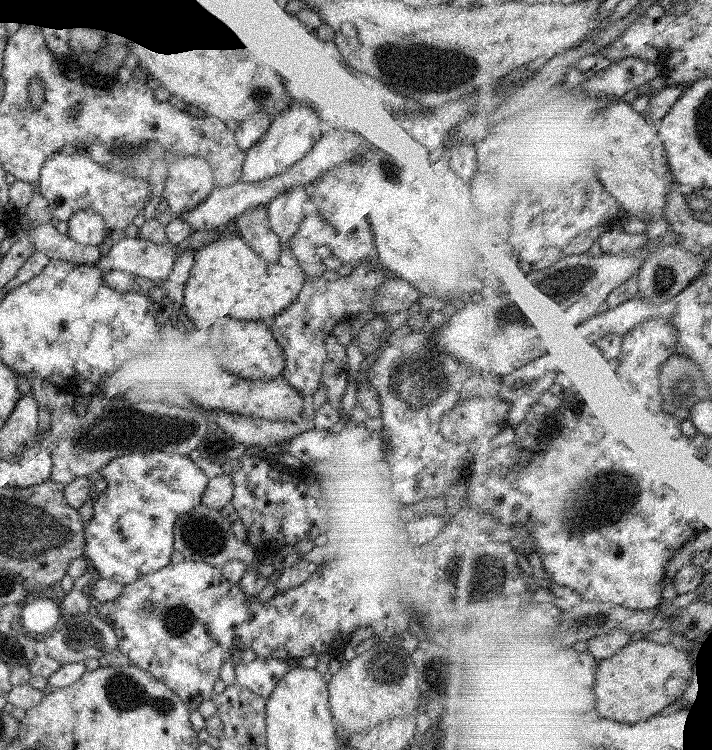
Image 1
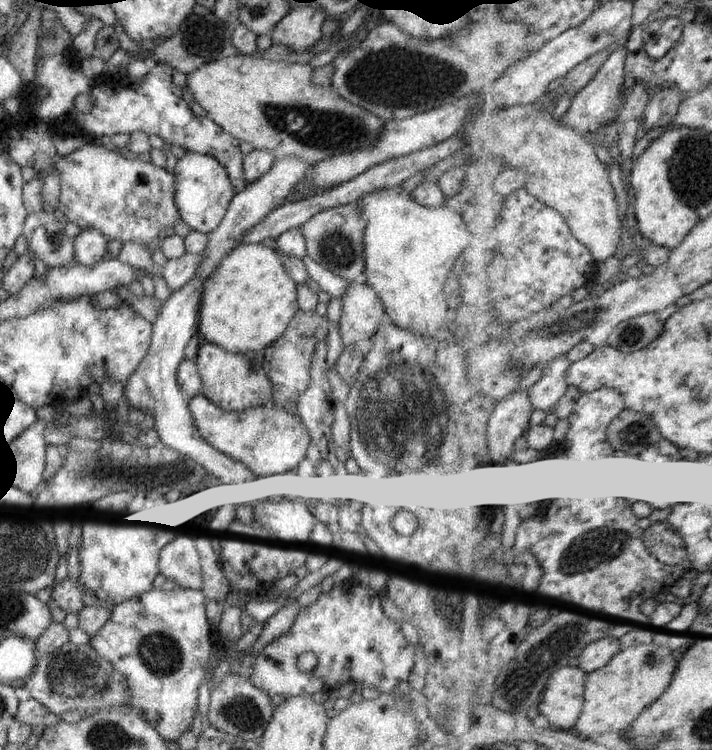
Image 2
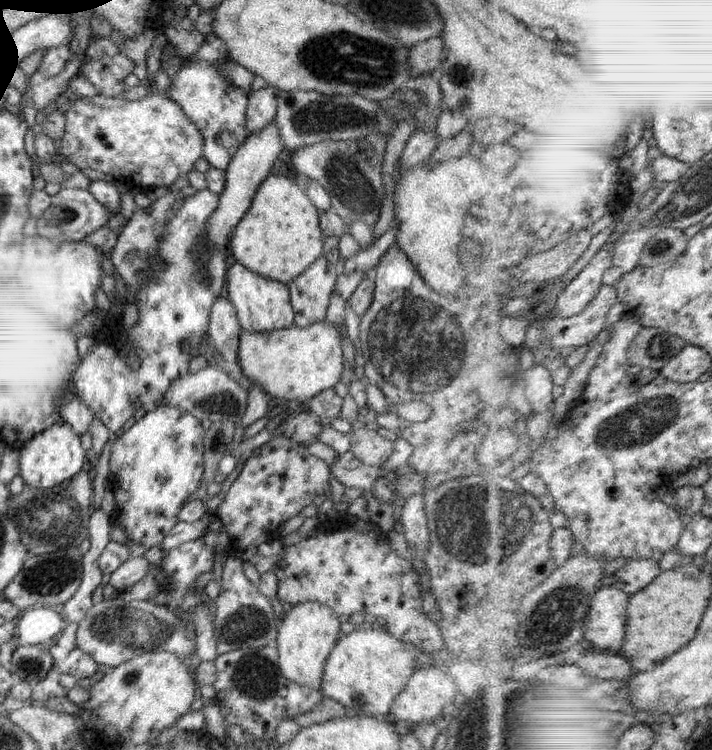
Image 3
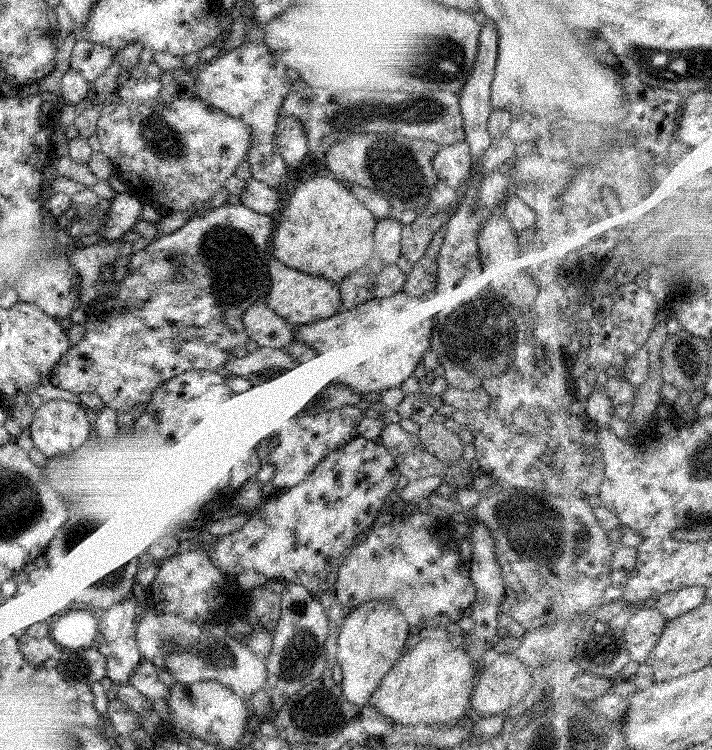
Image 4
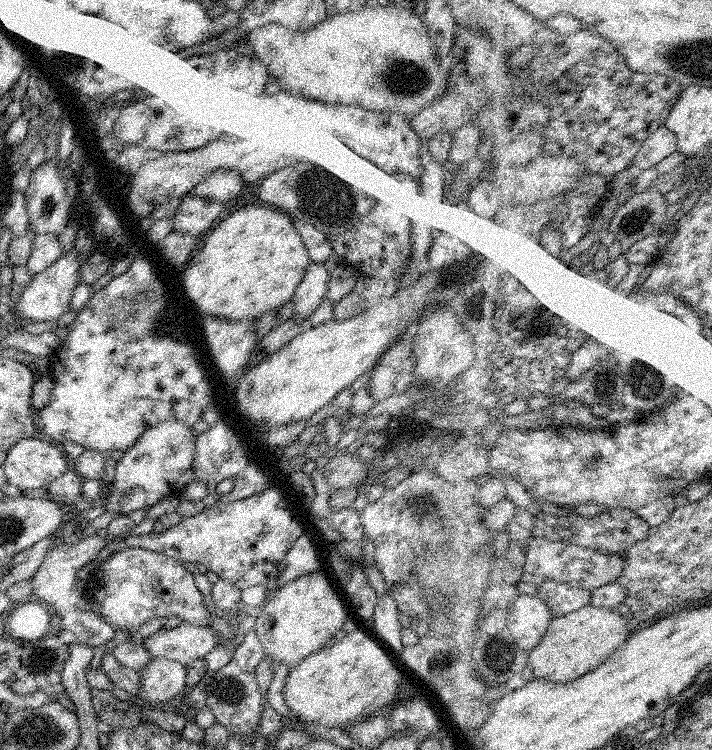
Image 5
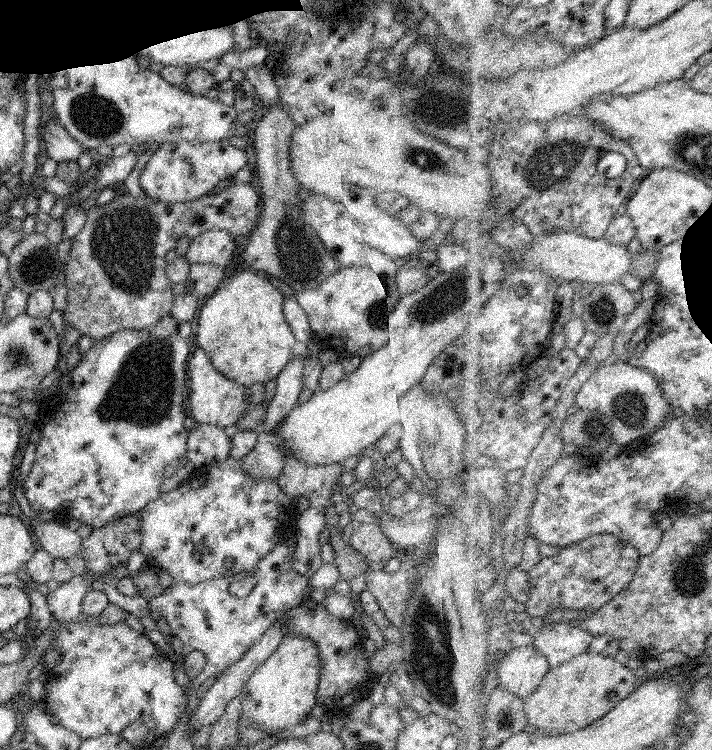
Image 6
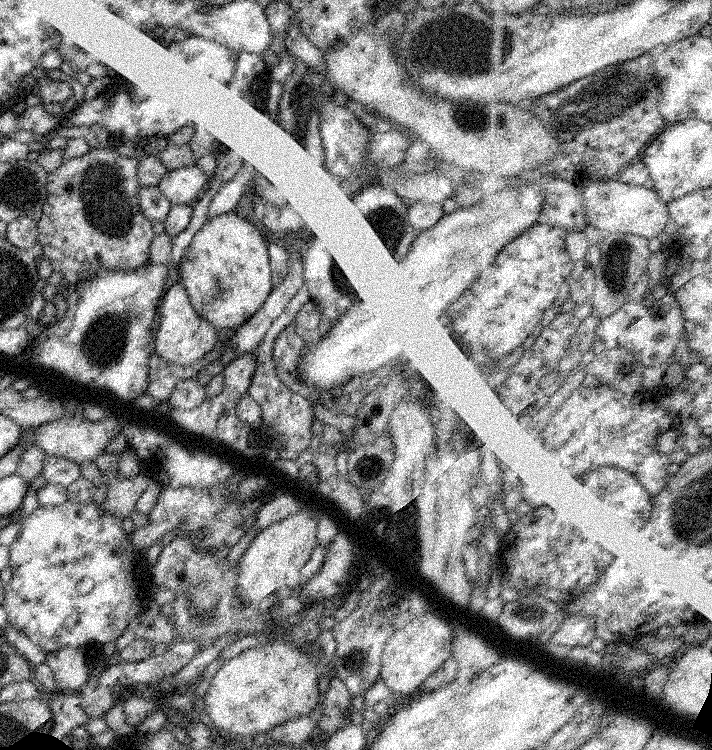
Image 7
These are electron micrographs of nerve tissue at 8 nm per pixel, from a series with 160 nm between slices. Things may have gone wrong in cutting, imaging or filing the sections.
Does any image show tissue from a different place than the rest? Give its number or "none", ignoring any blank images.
none

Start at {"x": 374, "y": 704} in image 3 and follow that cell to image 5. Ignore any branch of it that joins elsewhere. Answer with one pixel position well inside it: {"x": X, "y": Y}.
{"x": 348, "y": 682}

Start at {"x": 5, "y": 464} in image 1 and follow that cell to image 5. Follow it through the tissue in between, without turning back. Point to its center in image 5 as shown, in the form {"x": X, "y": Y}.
{"x": 34, "y": 463}

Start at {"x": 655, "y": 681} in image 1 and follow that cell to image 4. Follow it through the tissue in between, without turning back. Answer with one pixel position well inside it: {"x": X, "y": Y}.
{"x": 705, "y": 636}

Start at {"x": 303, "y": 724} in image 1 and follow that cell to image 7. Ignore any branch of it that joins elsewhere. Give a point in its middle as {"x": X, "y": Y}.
{"x": 272, "y": 565}

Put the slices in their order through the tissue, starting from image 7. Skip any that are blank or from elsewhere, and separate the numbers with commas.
7, 6, 5, 4, 3, 2, 1

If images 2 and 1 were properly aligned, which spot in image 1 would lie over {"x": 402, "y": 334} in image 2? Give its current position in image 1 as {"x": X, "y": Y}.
{"x": 417, "y": 311}

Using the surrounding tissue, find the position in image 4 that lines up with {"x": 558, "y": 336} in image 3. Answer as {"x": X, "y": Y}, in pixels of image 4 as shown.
{"x": 607, "y": 336}

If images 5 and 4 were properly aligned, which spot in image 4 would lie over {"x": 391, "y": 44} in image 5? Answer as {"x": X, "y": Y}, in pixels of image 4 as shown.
{"x": 444, "y": 30}

